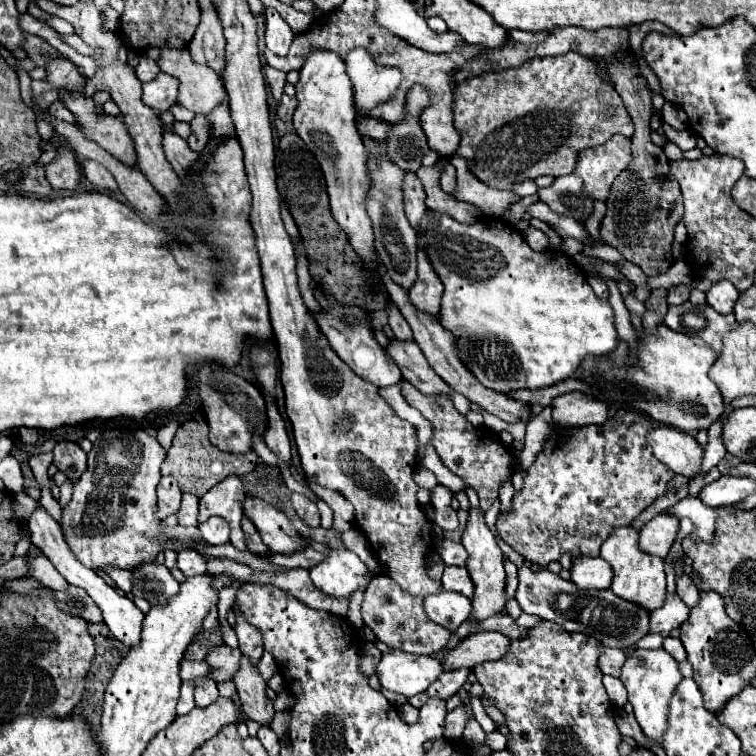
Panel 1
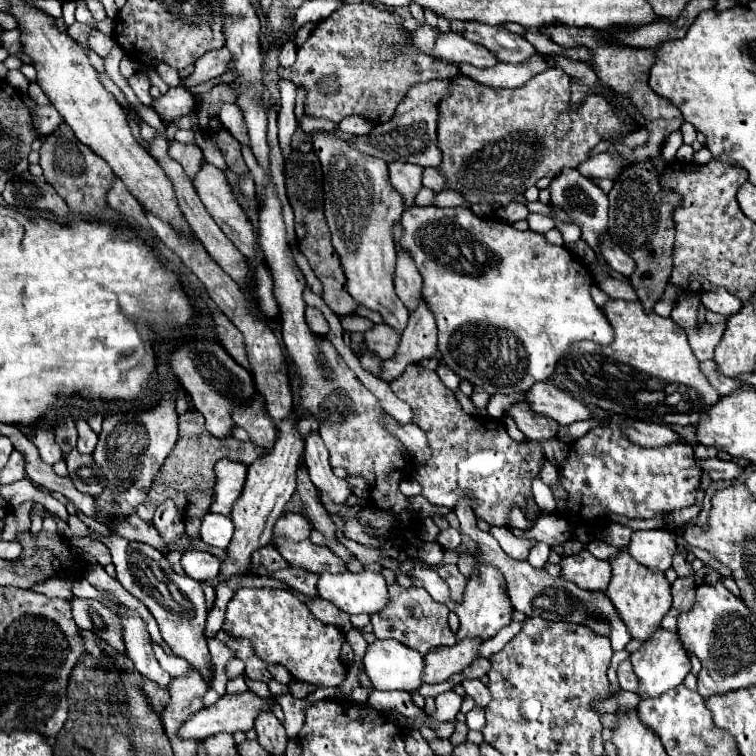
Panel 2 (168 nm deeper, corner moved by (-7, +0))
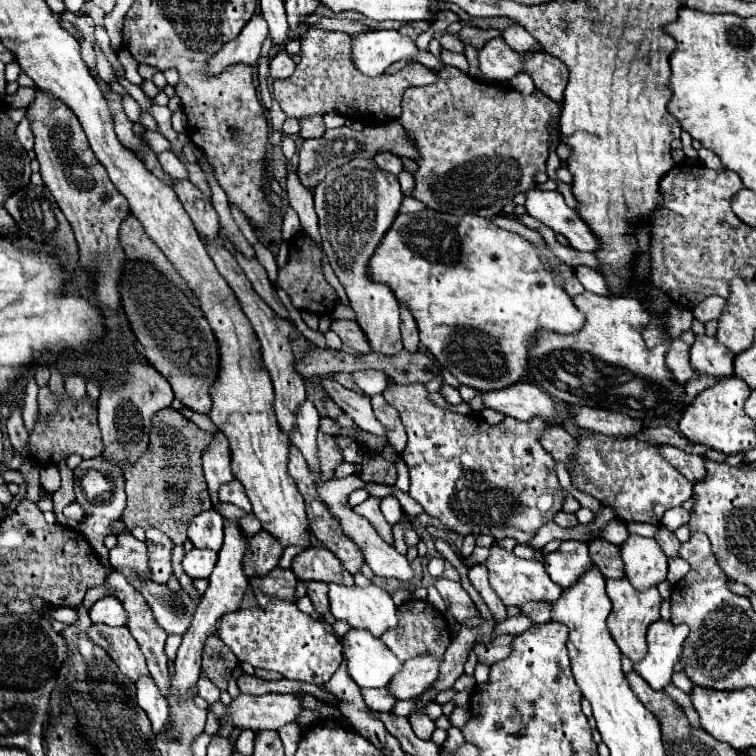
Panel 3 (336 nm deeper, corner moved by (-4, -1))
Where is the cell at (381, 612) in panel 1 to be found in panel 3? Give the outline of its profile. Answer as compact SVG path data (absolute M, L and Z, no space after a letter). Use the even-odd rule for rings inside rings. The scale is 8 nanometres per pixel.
M423 600L405 602L403 606L397 608L397 618L399 618L399 626L395 628L395 632L387 632L387 636L383 636L383 642L403 662L423 654L441 658L447 646L451 644L451 632L449 632L449 622L445 620L445 614L441 614L429 602L423 602Z

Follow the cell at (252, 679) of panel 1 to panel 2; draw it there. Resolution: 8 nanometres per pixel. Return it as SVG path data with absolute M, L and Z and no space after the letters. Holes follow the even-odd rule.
M268 709L260 711L258 719L254 721L254 729L258 731L258 741L260 745L270 753L270 755L282 755L286 747L286 731L284 725L270 713Z

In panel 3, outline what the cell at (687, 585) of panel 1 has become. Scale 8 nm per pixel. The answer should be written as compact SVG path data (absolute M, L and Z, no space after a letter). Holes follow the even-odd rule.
M659 526L653 538L655 538L657 544L663 548L665 556L669 556L669 558L675 558L675 556L677 556L677 550L679 550L679 544L681 544L681 542L679 542L679 540L675 538L675 534L669 532L665 526Z

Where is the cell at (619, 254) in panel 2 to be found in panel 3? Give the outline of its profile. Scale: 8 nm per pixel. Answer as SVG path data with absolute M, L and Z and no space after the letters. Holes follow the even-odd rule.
M531 188L525 194L525 210L535 220L549 226L555 234L563 234L575 250L595 252L599 242L587 224L577 216L573 208L569 208L563 196L555 192L545 192L539 188Z

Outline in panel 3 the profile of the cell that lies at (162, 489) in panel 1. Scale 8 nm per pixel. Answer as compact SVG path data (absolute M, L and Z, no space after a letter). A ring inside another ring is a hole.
M149 528L147 530L147 554L149 554L149 570L151 570L151 580L157 584L167 584L171 576L171 540L163 536L163 532Z

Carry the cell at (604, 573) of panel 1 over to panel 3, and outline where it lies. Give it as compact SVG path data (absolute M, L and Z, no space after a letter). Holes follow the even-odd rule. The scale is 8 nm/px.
M575 540L561 542L561 546L555 552L551 552L543 558L543 566L545 566L547 574L561 588L567 588L577 578L581 578L581 574L587 572L587 568L591 564L593 562L589 558L587 544L575 542Z

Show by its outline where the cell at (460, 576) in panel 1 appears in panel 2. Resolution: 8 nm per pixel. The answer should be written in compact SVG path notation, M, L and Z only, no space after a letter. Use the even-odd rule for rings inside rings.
M442 565L438 567L438 575L450 585L450 593L452 593L452 599L456 603L462 601L462 595L464 595L464 587L468 583L468 579L458 571L456 565Z

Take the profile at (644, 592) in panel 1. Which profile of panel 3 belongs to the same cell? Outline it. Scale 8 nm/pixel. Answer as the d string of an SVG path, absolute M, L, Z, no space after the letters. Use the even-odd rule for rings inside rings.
M607 580L607 596L613 602L613 610L607 618L607 628L613 636L613 640L617 642L617 646L621 648L621 654L627 656L633 664L641 662L647 654L647 642L645 642L645 634L649 624L657 622L659 616L659 606L661 606L661 596L657 592L657 588L649 588L647 592L635 592L635 588L631 588L629 580Z

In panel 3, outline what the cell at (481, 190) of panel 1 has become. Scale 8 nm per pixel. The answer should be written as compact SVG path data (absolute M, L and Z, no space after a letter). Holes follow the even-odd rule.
M405 196L403 198L403 204L401 204L401 214L409 214L409 212L417 212L417 210L423 210L425 208L425 204L423 202L419 202L419 200L415 200L415 198L411 198L411 196Z

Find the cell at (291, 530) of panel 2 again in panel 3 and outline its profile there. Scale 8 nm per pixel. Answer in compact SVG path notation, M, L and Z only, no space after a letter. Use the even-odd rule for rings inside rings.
M265 530L257 532L251 538L247 552L243 556L243 572L247 580L255 576L265 576L273 568L277 568L281 554L283 554L283 546L275 542L275 538L269 536L269 532Z

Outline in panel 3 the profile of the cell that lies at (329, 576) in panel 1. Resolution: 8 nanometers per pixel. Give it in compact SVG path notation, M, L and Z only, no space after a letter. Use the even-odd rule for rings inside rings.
M329 584L329 602L331 602L331 614L335 620L345 620L351 628L365 628L375 638L381 638L381 634L389 628L397 628L397 614L395 614L397 608L391 596L375 584L369 584L365 588Z

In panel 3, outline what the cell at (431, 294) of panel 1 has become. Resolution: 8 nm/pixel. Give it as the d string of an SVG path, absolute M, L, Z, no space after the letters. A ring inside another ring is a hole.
M359 370L359 372L353 372L351 376L353 376L353 382L367 396L381 394L387 388L387 374L385 372L379 372L379 370Z

